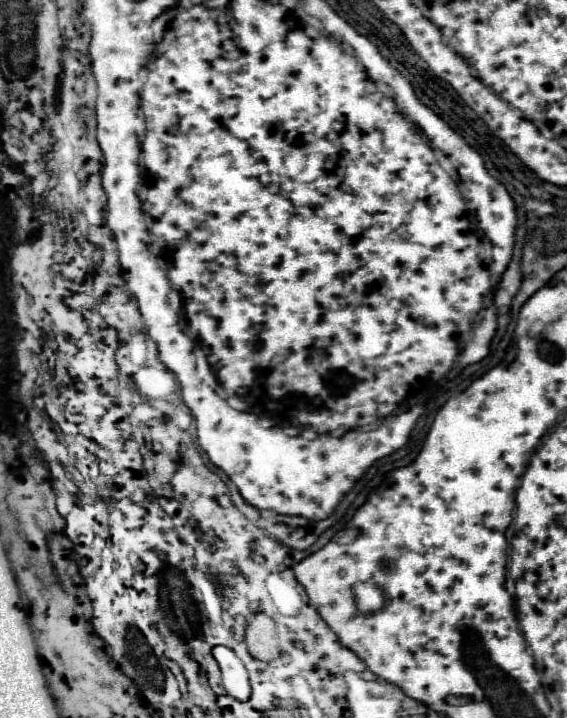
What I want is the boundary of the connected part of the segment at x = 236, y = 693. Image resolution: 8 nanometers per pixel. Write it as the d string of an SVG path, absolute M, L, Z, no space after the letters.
M215 646L211 650L223 674L223 688L237 700L247 700L251 694L249 676L243 662L235 656L235 652L227 646Z

